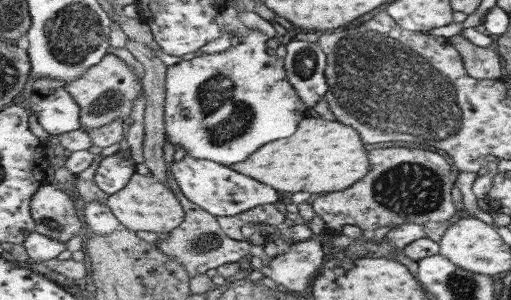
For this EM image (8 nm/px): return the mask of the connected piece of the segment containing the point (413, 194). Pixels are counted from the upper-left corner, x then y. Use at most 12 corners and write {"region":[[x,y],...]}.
{"region":[[376,148],[354,188],[312,198],[326,227],[447,222],[438,150]]}

